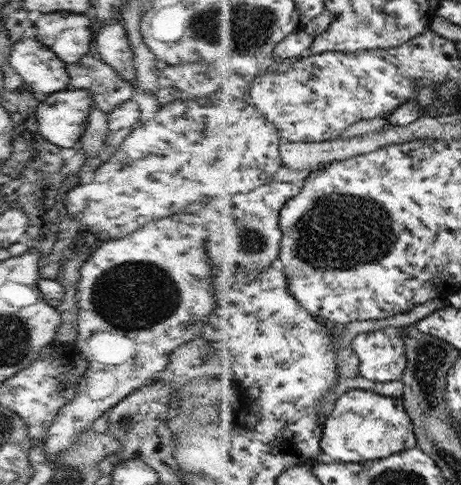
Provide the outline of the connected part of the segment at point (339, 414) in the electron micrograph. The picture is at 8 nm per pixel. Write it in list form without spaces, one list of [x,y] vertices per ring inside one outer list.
[[[352,389],[340,398],[334,414],[326,420],[323,438],[323,452],[333,462],[379,461],[419,447],[415,422],[408,412],[405,399],[366,389]]]

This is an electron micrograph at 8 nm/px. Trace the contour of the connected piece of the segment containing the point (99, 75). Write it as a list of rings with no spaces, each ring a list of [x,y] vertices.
[[[91,54],[84,55],[78,63],[67,64],[66,70],[70,75],[66,89],[89,90],[94,104],[106,114],[130,100],[136,88],[131,82],[124,80],[112,66]]]

